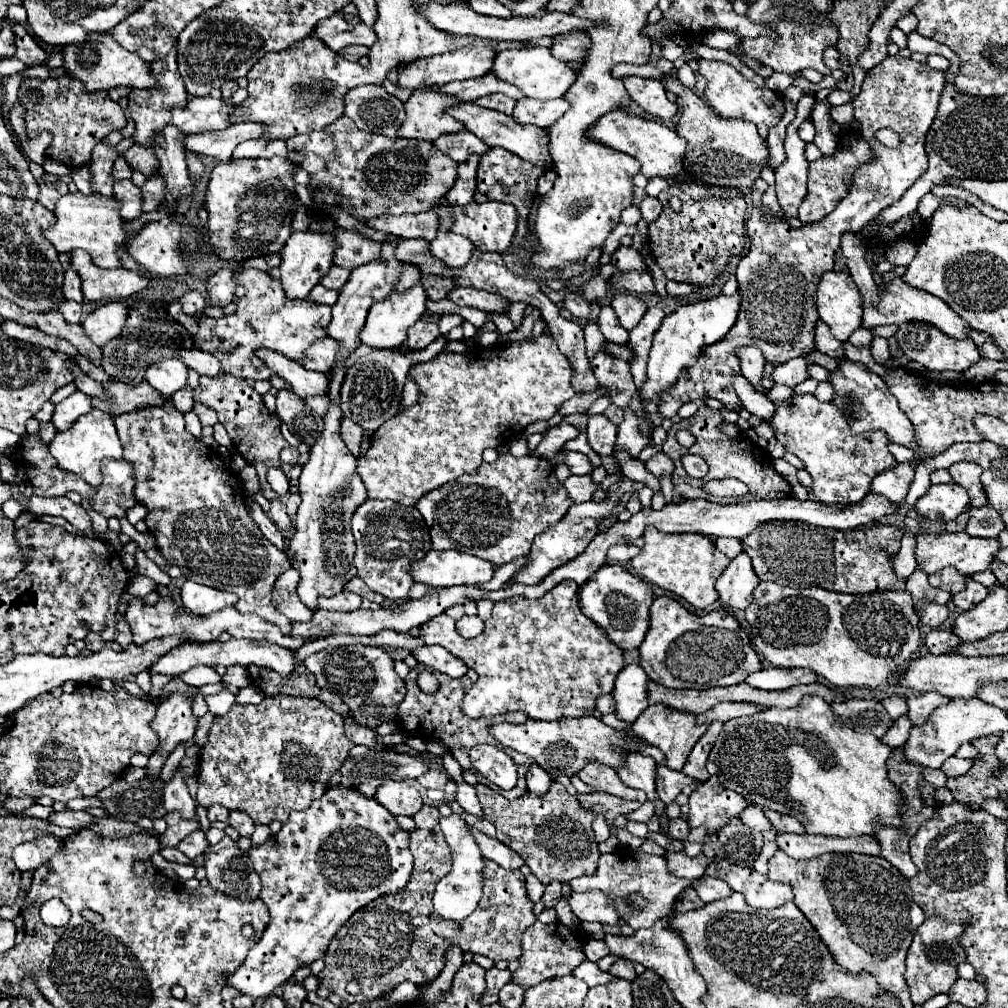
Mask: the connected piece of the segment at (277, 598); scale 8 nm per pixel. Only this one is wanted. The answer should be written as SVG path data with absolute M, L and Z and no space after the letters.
M288 569L278 577L272 589L272 601L274 607L284 613L290 621L310 621L314 611L310 611L296 595L296 583L298 583L298 573L296 569Z

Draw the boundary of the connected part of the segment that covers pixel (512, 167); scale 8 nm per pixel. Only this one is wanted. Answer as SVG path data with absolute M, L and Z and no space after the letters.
M490 147L490 153L486 153L486 157L480 157L480 165L478 165L478 175L476 175L476 189L478 193L474 195L476 203L484 203L484 201L500 201L500 203L510 203L518 209L518 229L514 233L514 241L512 247L522 247L528 239L528 215L536 197L536 183L542 175L542 169L538 169L536 165L530 165L526 161L522 161L518 155L502 149L502 147Z

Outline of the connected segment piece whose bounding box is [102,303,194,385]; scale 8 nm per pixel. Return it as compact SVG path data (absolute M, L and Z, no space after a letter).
M140 303L130 311L128 325L124 327L122 335L102 347L102 369L114 381L138 385L138 383L142 383L144 373L150 365L158 363L162 359L168 359L168 357L176 357L178 349L186 349L186 347L190 349L194 345L192 345L192 339L186 333L186 329L182 329L182 325L172 321L166 311L156 311L150 305Z

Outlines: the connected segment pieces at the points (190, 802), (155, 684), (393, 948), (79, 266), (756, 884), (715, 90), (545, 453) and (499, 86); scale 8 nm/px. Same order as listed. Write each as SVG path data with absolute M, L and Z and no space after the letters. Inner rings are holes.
M176 767L172 779L164 783L164 809L166 811L180 811L182 817L192 819L194 817L194 799L188 793L186 777L182 775L182 767Z
M153 674L151 676L152 681L152 688L150 692L150 697L152 699L157 699L158 695L164 685L166 685L168 682L170 682L170 679L176 678L177 676L168 676L168 675L162 675L162 674Z
M424 805L420 809L418 815L414 815L414 821L418 825L416 831L410 833L410 849L414 855L414 871L412 871L412 879L406 885L404 891L396 893L396 895L382 895L380 899L368 903L364 909L356 911L348 923L342 925L342 929L334 935L328 953L324 957L324 969L318 975L320 979L320 987L318 987L318 995L320 997L328 997L330 993L340 995L344 1001L348 1003L364 1003L364 1001L374 1001L380 999L382 995L390 993L396 985L400 985L402 981L410 981L414 985L424 985L434 981L440 971L446 965L446 951L450 947L460 947L464 953L478 953L478 955L486 955L492 961L514 961L520 959L522 955L522 935L524 929L528 929L530 925L534 925L536 917L534 917L534 903L530 901L526 887L524 887L524 875L519 869L506 870L496 863L484 859L485 867L482 871L484 876L484 886L482 899L474 913L468 919L462 921L446 921L444 917L438 917L438 913L434 913L432 907L432 895L434 895L434 887L436 883L450 873L452 869L452 853L450 847L446 845L446 839L442 837L442 831L438 829L438 809L436 807L428 807ZM348 981L360 981L360 993L358 995L350 995L346 991L346 983Z
M74 249L68 253L68 257L70 257L70 267L82 279L82 293L88 301L130 297L148 285L148 279L124 267L118 269L96 267L84 249Z
M714 859L706 867L706 875L724 879L730 889L742 893L744 901L756 909L776 909L794 899L790 885L770 881L766 875L760 875L754 869L732 865L722 859Z
M700 59L698 63L700 63L698 73L704 75L704 79L708 83L704 89L704 97L710 103L710 107L722 117L738 117L738 119L754 121L758 127L758 133L762 135L763 139L767 139L770 125L774 125L782 119L782 113L784 113L782 99L774 91L754 85L752 81L748 81L742 73L738 73L732 65L724 63L724 61Z
M562 421L560 425L550 427L550 429L544 433L544 437L542 437L542 441L538 443L536 451L538 451L544 459L550 459L550 457L554 457L554 455L556 455L556 451L558 451L558 449L562 449L562 447L564 447L564 443L566 443L566 441L576 439L576 437L578 437L578 429L576 429L574 425L570 425L570 423Z
M492 73L484 75L484 77L476 77L476 79L466 79L466 81L452 81L448 85L438 85L438 87L424 87L424 89L432 89L450 97L458 97L458 101L476 101L478 97L490 95L490 93L504 93L512 99L522 99L524 95L514 89L510 83L506 81L498 81Z

